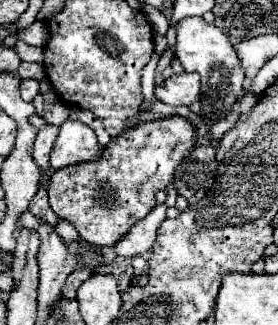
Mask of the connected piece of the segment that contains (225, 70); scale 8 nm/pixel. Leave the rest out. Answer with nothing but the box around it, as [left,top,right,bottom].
[175,17,245,125]

